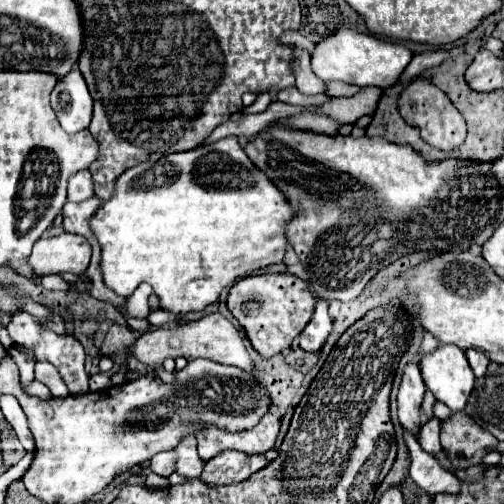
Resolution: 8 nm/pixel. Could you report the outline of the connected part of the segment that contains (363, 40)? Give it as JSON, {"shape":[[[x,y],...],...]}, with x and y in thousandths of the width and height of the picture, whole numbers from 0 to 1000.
{"shape":[[[673,58],[641,73],[617,105],[617,137],[637,161],[688,161],[708,173],[776,173],[812,129],[819,105],[796,85],[756,81],[700,58]]]}

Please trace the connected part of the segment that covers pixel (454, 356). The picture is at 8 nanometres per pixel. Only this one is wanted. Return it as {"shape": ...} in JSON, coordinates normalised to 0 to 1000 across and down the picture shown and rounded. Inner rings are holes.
{"shape":[[[871,685],[859,704],[835,712],[835,744],[863,792],[891,812],[911,815],[927,804],[942,764],[942,744],[911,688]]]}

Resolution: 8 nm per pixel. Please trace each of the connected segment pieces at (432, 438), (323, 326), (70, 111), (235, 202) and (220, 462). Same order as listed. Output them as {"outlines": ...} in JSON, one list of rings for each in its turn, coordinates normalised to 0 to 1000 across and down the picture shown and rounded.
{"outlines":[[[[855,827],[839,847],[835,847],[835,887],[851,899],[867,899],[875,895],[875,879],[871,879],[871,851],[875,851],[875,835],[867,827]]],[[[629,597],[625,621],[621,621],[621,637],[593,665],[593,688],[601,696],[609,696],[609,700],[637,696],[637,688],[649,677],[649,669],[657,665],[657,633],[649,625],[649,609],[653,609],[649,597]]],[[[145,137],[109,169],[101,212],[133,264],[157,264],[177,252],[185,232],[185,196],[157,137]]],[[[446,272],[371,304],[339,304],[312,323],[284,323],[236,351],[228,391],[200,407],[181,435],[181,454],[200,486],[208,565],[256,589],[276,562],[296,562],[315,593],[315,613],[339,621],[403,617],[466,554],[558,522],[573,494],[565,446],[585,427],[577,399],[486,308],[470,272]]],[[[442,895],[407,919],[403,938],[399,938],[399,954],[403,958],[411,954],[415,966],[462,962],[462,958],[490,950],[494,942],[502,942],[506,935],[514,935],[530,923],[534,923],[534,911],[526,903],[490,903],[490,899],[474,899],[474,895]]]]}

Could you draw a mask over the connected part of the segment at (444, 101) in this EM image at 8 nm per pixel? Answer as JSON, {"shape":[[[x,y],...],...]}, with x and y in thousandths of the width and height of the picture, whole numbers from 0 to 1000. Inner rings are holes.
{"shape":[[[827,157],[800,181],[800,188],[792,192],[792,220],[812,248],[831,256],[839,280],[847,280],[859,292],[871,292],[875,300],[895,300],[923,280],[927,256],[919,228],[899,212],[891,192],[867,173],[855,173],[847,157]]]}

